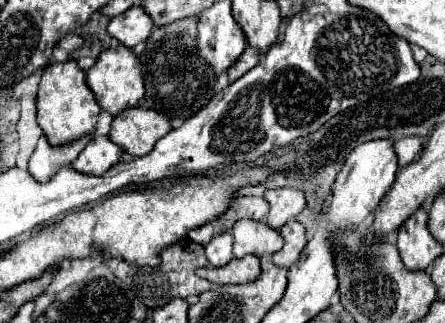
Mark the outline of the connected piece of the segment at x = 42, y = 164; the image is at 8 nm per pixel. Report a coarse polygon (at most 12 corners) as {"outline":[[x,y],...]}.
{"outline":[[90,136],[66,146],[38,140],[28,172],[48,182],[58,168],[70,166]]}

